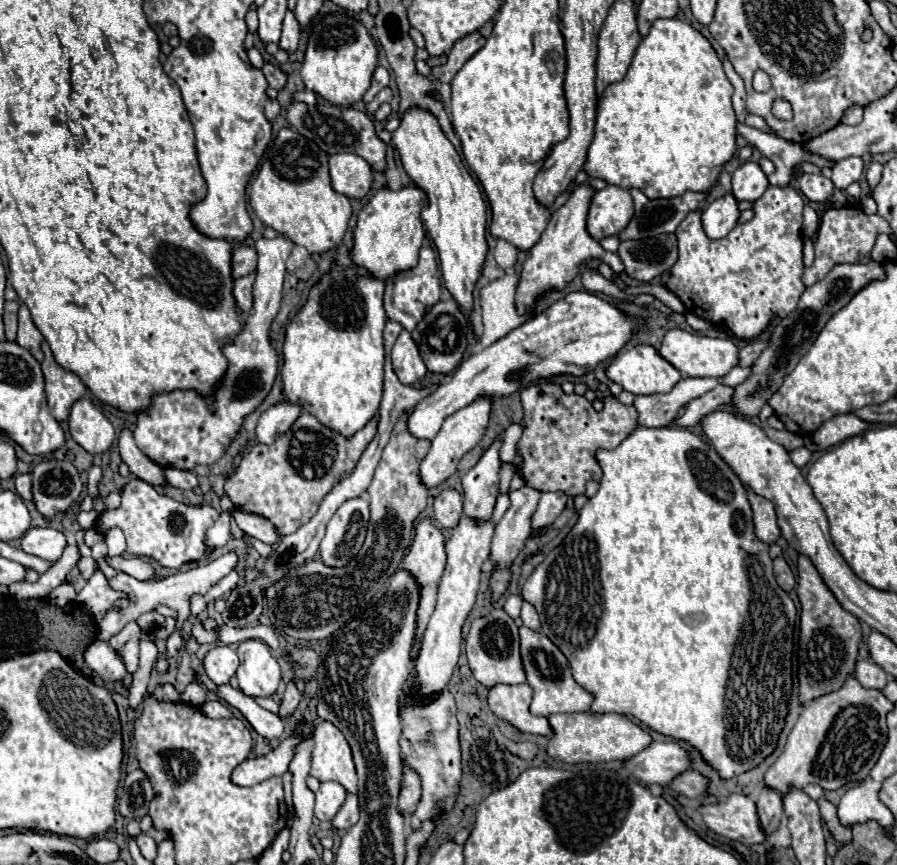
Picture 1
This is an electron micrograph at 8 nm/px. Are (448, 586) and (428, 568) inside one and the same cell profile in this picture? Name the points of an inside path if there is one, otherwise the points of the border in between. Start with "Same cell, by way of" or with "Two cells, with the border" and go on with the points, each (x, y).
Two cells, with the border (415, 659), (420, 648), (421, 636), (436, 606), (439, 580), (446, 566), (445, 542), (447, 536)

